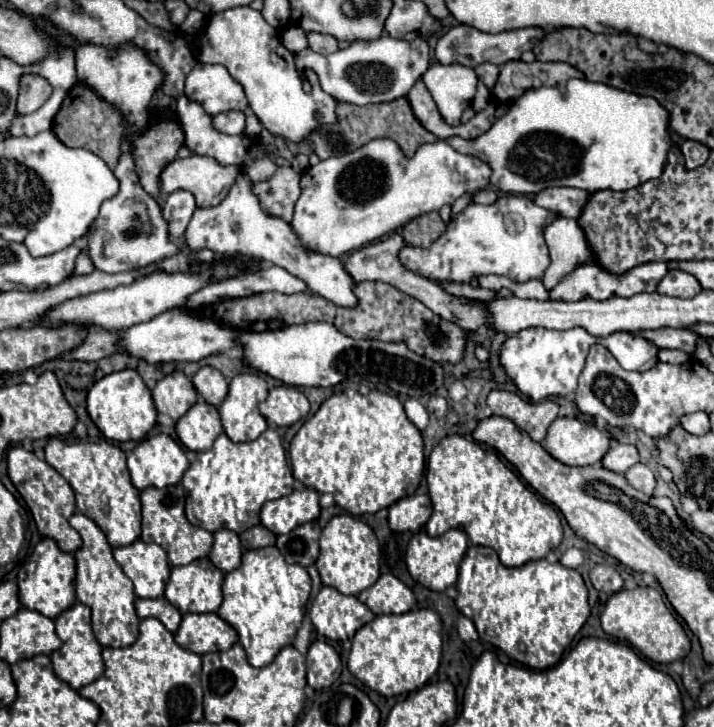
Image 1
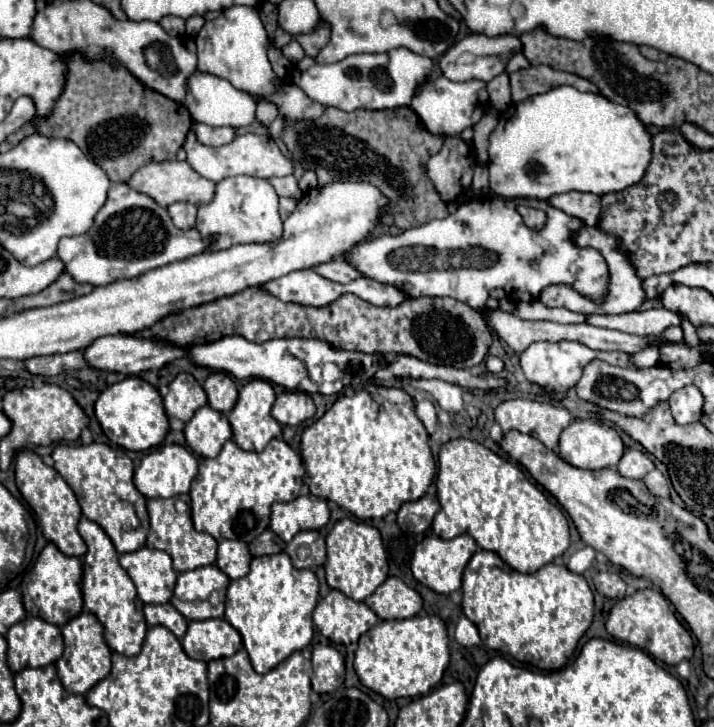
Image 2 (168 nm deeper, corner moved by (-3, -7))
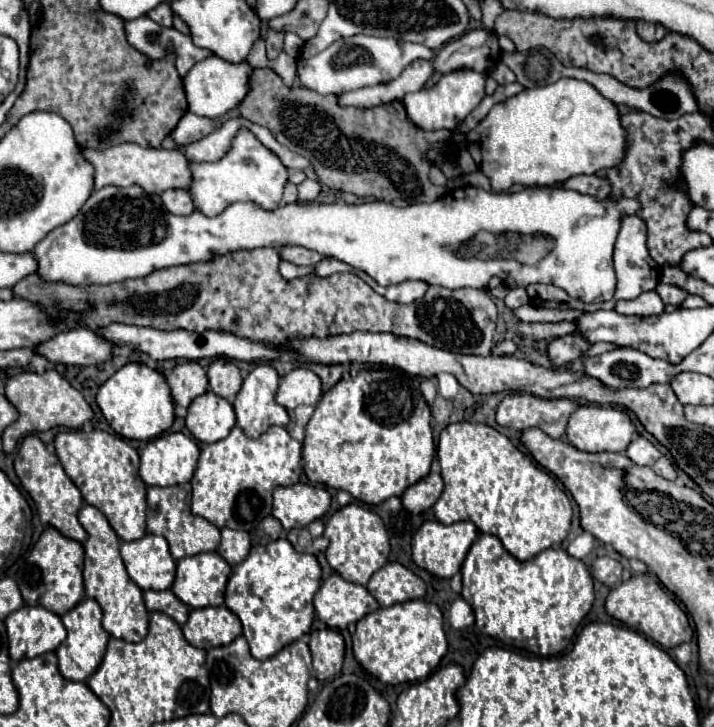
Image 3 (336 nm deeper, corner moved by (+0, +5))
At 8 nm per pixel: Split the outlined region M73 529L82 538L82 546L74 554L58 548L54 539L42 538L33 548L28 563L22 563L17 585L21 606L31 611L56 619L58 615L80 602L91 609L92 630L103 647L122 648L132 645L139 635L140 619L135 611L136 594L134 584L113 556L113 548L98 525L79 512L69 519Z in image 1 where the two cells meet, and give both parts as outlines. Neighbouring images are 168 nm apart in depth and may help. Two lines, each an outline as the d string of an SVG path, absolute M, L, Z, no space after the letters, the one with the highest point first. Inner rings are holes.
M79 512L69 519L82 538L82 546L74 552L76 565L75 594L77 602L91 609L92 630L103 647L122 648L132 645L139 635L140 619L135 611L134 584L113 556L113 548L98 525Z
M42 538L27 557L30 559L28 559L28 563L22 563L16 581L19 587L21 606L25 609L31 609L31 611L38 611L49 619L56 619L71 605L77 603L75 557L73 554L61 551L56 541L50 538Z

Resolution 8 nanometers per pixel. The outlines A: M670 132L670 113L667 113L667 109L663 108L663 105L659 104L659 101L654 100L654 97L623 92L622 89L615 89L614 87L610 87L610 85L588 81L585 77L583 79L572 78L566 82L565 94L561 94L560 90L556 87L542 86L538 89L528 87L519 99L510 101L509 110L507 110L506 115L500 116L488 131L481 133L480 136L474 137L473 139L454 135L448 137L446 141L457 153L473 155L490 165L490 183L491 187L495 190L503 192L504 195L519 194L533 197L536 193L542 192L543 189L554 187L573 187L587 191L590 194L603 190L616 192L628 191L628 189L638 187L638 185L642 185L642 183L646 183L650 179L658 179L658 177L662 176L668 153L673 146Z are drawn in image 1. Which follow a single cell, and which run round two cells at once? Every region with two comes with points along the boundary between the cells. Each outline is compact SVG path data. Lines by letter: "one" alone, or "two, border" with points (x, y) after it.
A: one

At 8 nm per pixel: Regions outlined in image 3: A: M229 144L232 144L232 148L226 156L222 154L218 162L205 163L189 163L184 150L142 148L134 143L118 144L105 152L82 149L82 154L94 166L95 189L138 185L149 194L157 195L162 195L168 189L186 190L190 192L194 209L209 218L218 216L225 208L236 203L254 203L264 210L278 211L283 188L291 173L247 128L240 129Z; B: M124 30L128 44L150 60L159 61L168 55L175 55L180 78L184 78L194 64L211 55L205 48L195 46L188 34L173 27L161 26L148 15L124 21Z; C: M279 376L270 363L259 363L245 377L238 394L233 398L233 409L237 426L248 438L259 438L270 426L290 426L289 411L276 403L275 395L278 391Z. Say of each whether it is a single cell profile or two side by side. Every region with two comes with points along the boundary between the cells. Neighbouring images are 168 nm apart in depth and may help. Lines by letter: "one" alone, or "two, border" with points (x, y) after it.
A: two, border (190, 163), (189, 168), (192, 177), (189, 191)
B: one
C: one

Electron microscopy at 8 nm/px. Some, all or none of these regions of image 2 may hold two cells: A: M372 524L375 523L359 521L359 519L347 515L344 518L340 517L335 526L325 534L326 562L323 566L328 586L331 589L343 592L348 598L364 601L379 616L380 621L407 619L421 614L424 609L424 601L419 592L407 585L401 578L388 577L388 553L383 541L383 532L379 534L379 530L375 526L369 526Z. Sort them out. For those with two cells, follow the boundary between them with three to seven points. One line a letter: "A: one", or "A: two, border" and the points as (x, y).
A: two, border (387, 576), (375, 589), (363, 600)

